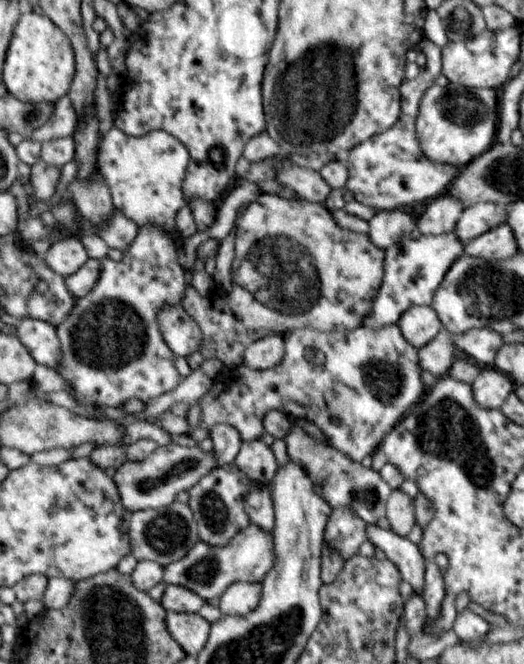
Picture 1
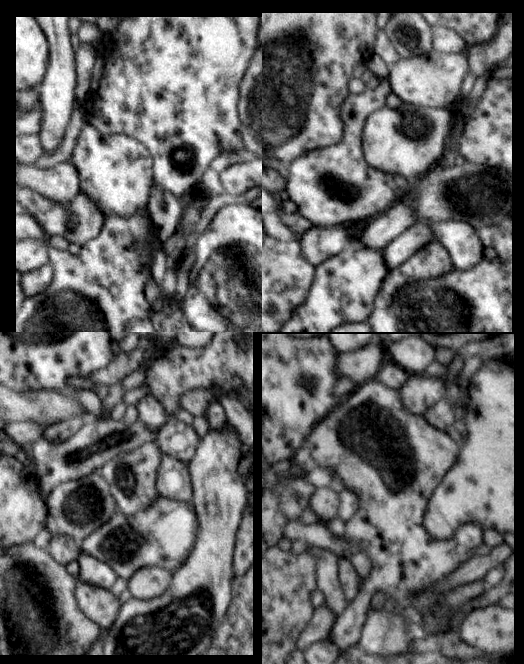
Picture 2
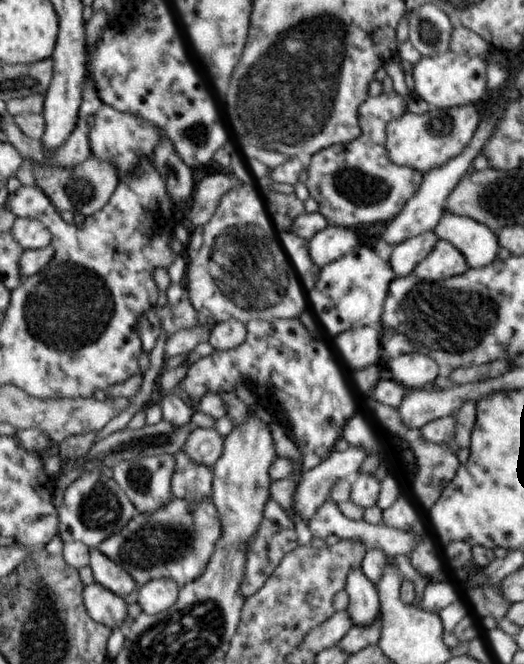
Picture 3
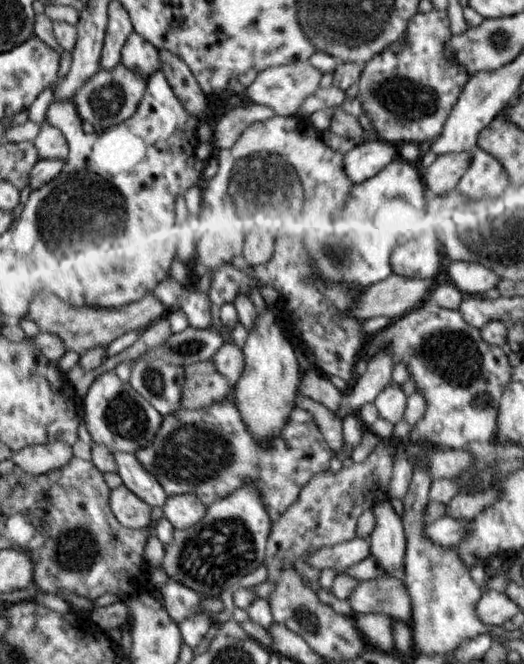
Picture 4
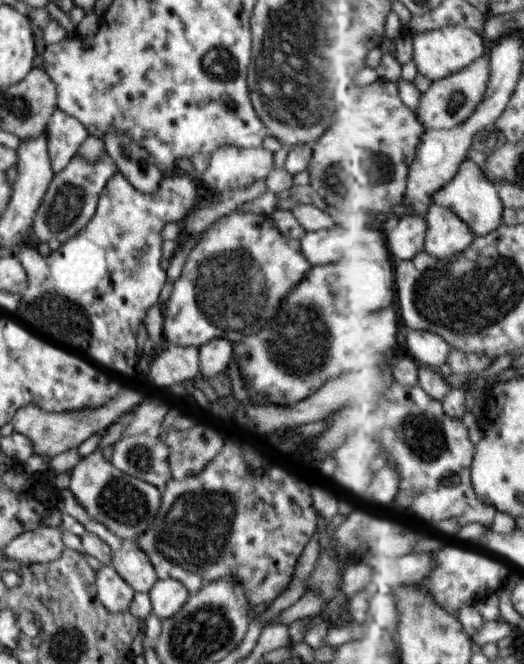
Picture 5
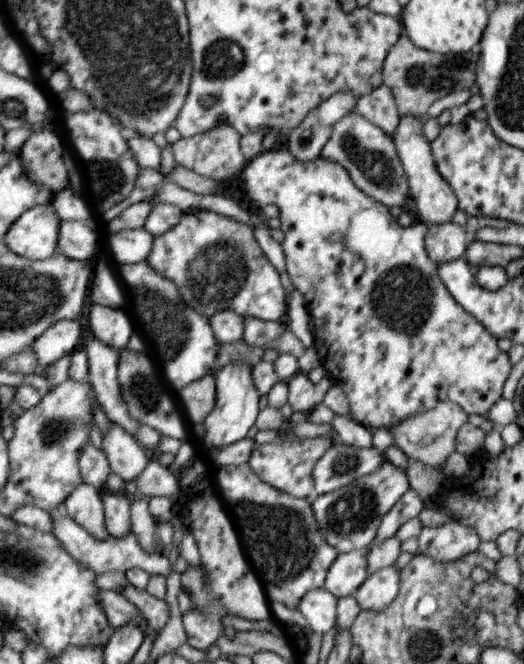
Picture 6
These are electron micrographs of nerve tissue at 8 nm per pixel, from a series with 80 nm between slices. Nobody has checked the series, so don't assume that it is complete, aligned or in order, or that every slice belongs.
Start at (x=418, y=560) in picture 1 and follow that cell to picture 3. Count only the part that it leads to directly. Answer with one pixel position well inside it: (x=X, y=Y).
(x=365, y=605)

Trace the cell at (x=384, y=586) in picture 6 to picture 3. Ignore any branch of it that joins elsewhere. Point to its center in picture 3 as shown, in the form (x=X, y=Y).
(x=105, y=606)

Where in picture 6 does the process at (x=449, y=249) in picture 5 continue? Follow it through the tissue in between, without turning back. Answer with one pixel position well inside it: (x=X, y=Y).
(x=33, y=235)

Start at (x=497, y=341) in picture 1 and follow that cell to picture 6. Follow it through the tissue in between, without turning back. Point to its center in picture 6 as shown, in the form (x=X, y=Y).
(x=62, y=338)

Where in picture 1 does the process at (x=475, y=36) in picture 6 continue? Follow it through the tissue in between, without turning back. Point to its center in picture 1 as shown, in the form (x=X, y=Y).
(x=40, y=65)

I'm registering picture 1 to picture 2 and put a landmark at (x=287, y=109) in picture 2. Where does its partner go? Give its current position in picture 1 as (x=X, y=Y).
(x=338, y=99)

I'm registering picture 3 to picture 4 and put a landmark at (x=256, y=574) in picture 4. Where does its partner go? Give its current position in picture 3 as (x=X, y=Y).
(x=216, y=662)

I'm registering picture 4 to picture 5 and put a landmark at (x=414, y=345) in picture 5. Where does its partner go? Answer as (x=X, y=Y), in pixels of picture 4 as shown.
(x=453, y=271)

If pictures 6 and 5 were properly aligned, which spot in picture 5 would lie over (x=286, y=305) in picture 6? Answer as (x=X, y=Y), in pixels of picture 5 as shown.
(x=161, y=332)

